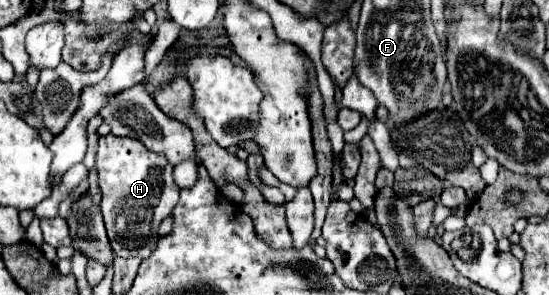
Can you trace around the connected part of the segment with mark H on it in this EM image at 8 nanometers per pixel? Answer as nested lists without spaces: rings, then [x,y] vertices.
[[[112,133],[100,137],[96,151],[98,181],[102,189],[102,215],[116,257],[146,259],[158,245],[158,227],[178,203],[180,187],[172,179],[172,167],[160,155],[146,151],[136,139],[120,139]]]

